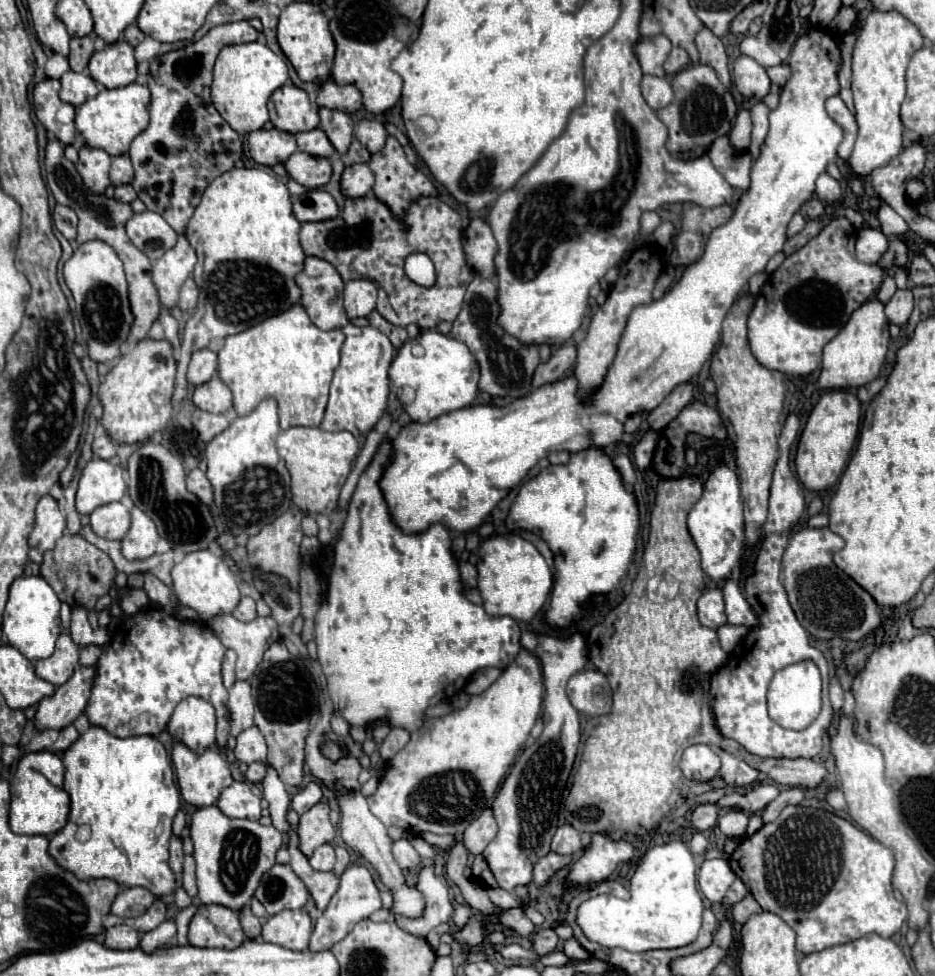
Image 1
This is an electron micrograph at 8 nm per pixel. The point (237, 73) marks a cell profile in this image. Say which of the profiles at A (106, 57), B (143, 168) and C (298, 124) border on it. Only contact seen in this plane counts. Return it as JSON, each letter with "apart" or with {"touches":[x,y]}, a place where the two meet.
{"A":"apart","B":{"touches":[211,83]},"C":{"touches":[270,96]}}

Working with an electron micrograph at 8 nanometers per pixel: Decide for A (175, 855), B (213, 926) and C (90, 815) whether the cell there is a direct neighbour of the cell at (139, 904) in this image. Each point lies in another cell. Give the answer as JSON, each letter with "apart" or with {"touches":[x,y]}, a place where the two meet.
{"A":"apart","B":"apart","C":{"touches":[142,887]}}

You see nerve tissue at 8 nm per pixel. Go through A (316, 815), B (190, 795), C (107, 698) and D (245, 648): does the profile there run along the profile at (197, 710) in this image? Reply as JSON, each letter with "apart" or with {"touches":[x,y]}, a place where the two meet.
{"A":"apart","B":{"touches":[193,749]},"C":{"touches":[204,699]},"D":"apart"}

